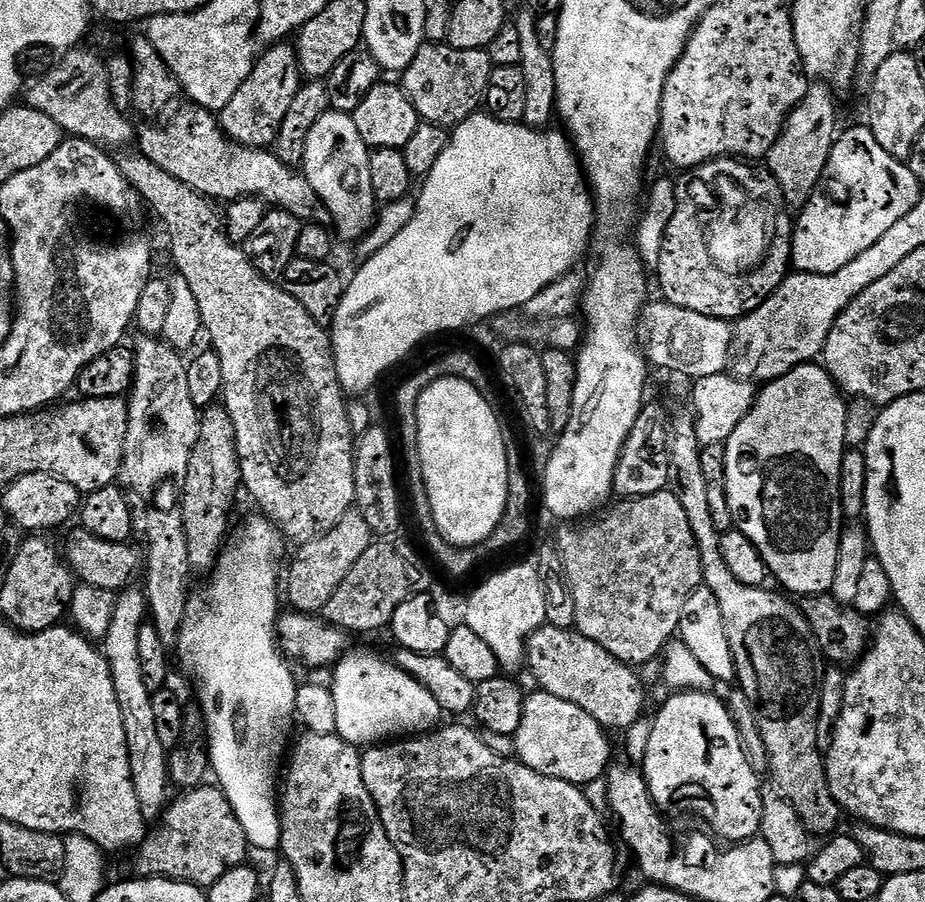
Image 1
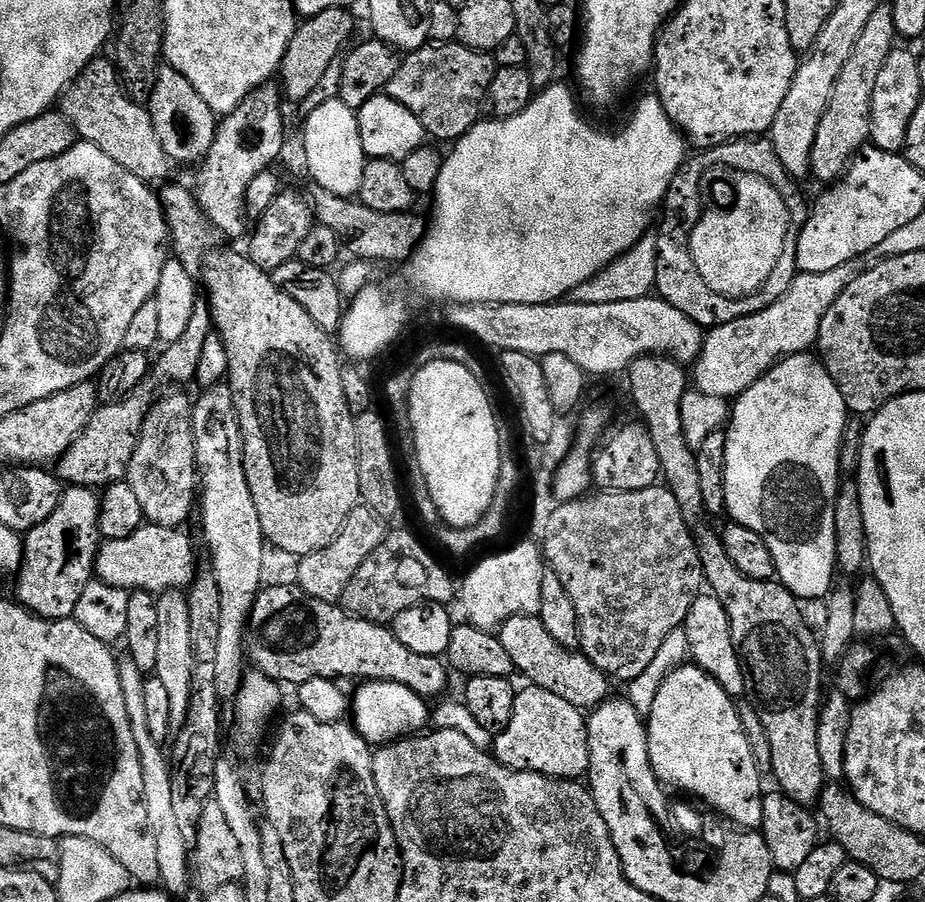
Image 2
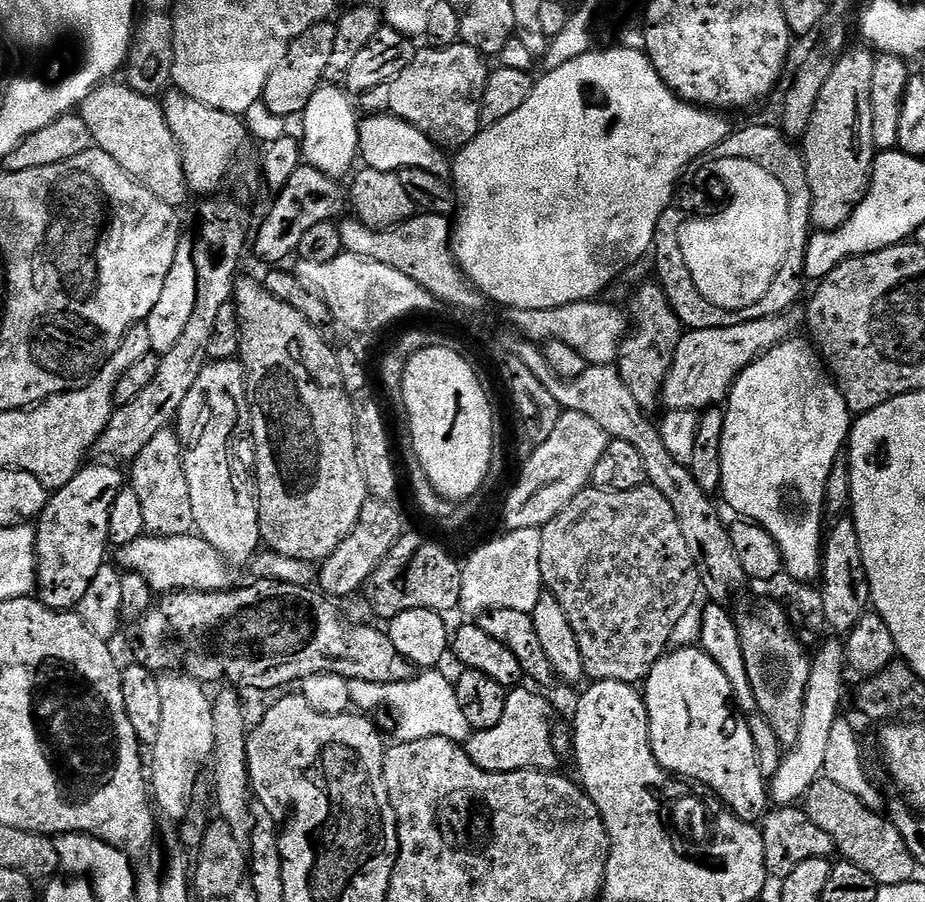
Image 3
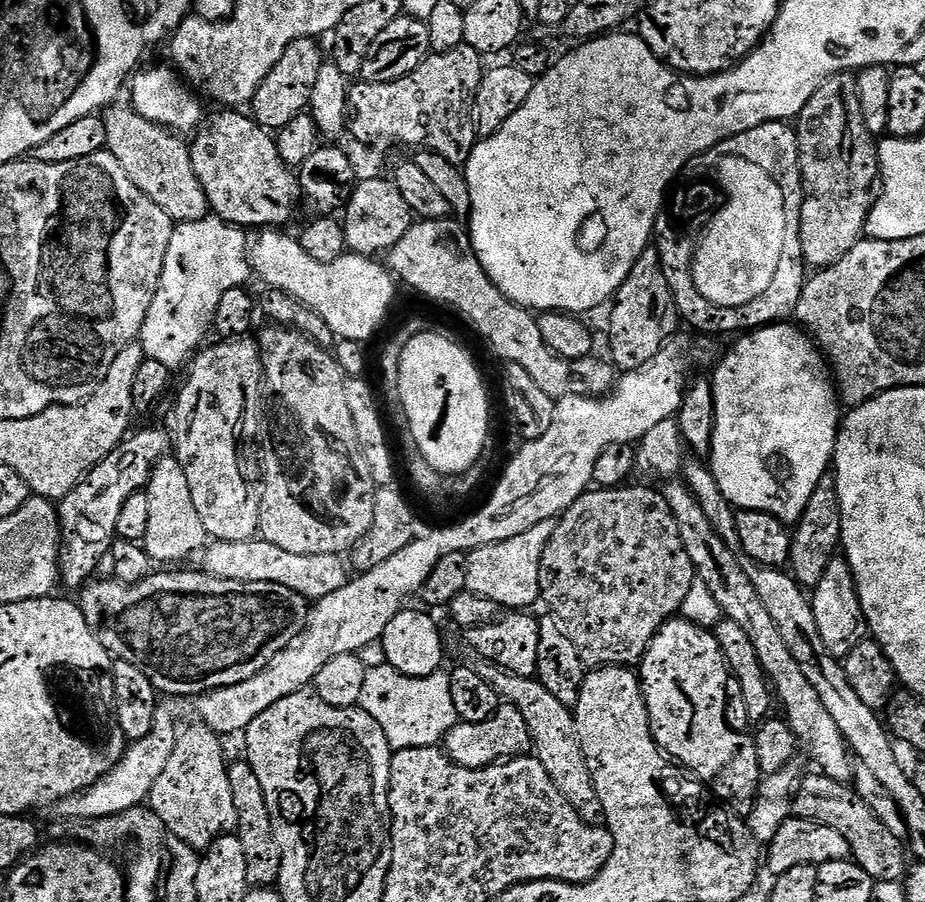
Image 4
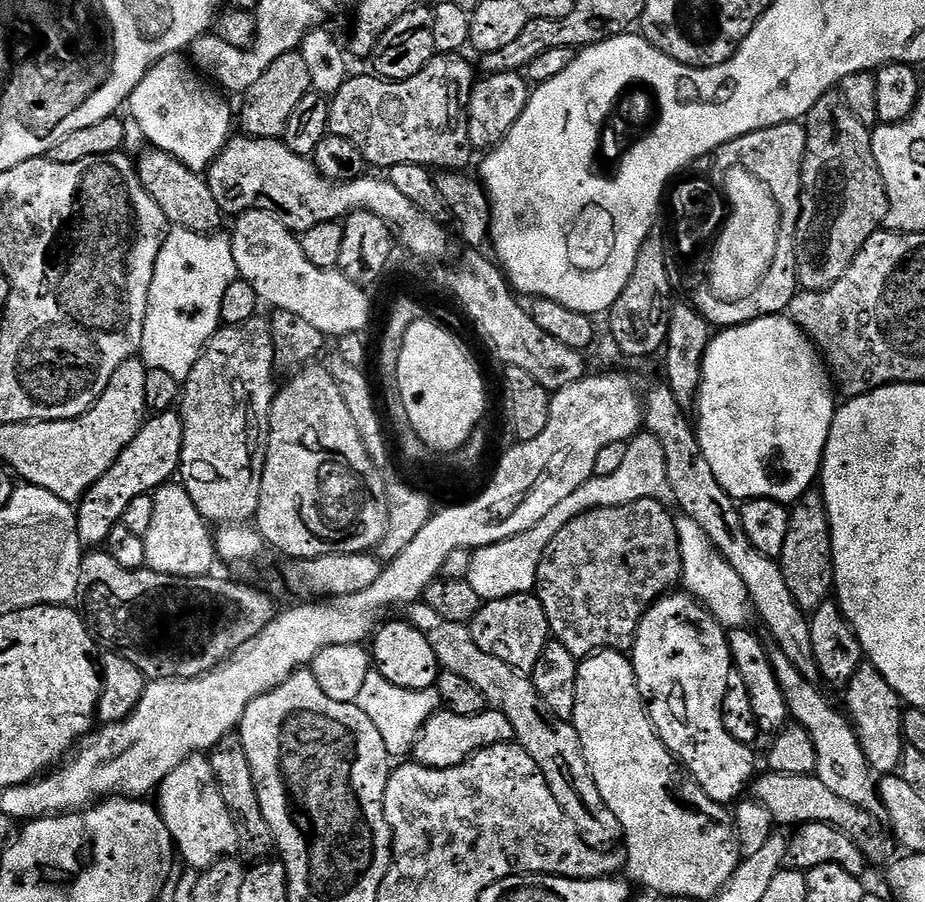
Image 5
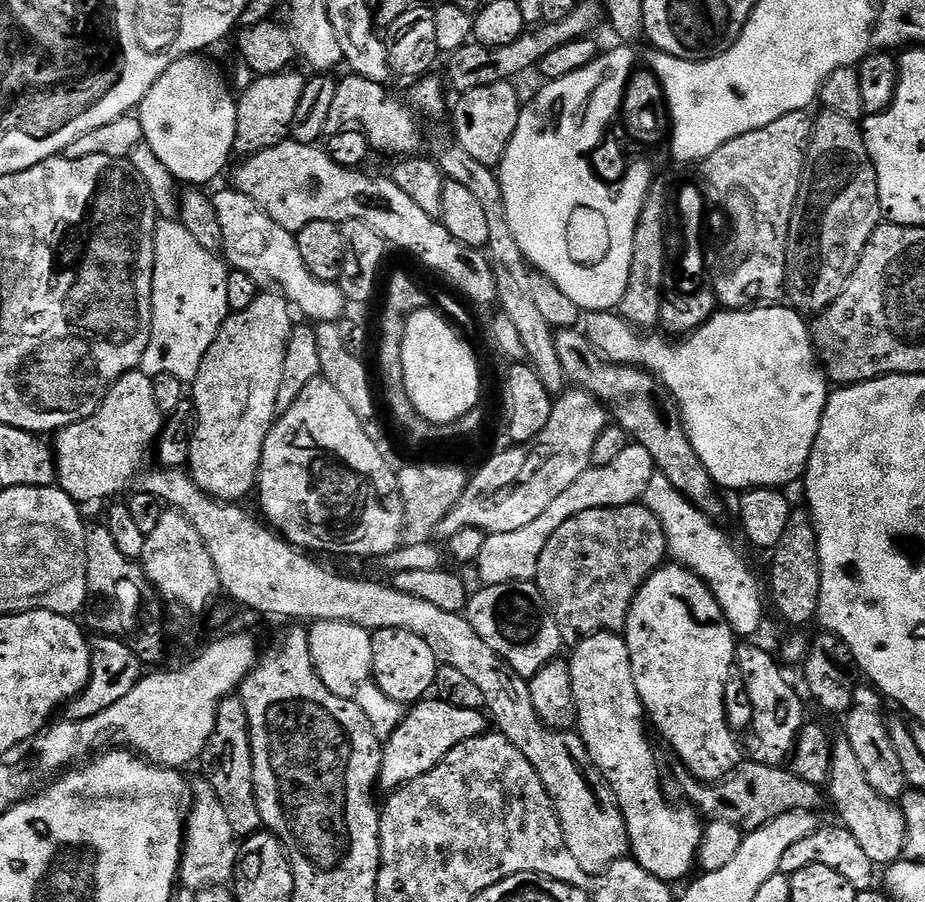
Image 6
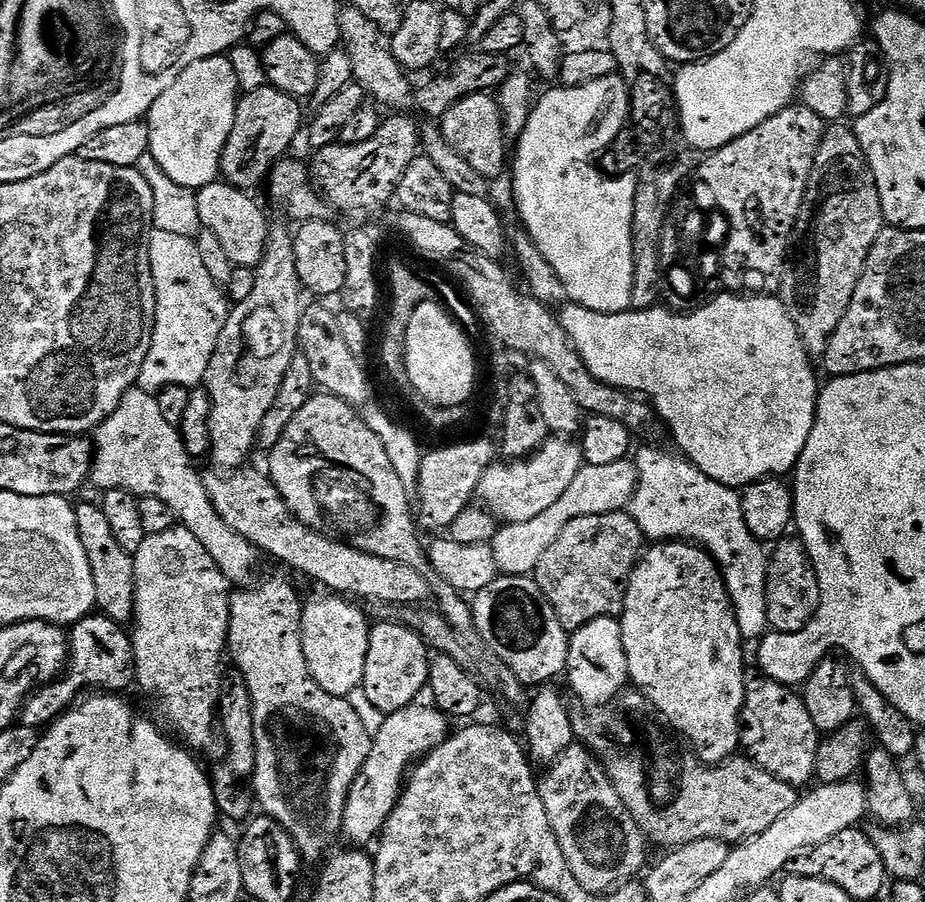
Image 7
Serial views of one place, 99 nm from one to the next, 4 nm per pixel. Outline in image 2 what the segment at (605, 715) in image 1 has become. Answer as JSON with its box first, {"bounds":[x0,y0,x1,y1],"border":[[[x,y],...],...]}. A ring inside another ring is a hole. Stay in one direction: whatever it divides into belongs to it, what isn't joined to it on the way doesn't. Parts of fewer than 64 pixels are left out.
{"bounds":[498,615,613,710],"border":[[[539,615],[510,618],[500,625],[498,635],[506,654],[510,654],[513,669],[521,672],[529,685],[550,690],[550,694],[558,694],[558,698],[581,710],[597,708],[609,699],[613,681],[583,652],[554,642],[554,638],[546,634],[546,626],[542,626]]]}

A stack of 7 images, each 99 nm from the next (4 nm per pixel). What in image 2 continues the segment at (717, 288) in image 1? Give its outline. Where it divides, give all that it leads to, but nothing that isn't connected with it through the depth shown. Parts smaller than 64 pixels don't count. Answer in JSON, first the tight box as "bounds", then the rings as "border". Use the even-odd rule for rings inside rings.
{"bounds":[655,138,810,330],"border":[[[745,138],[722,144],[719,148],[707,149],[703,153],[704,161],[701,162],[699,171],[705,174],[713,165],[731,165],[733,163],[732,156],[736,155],[740,155],[740,162],[738,162],[740,170],[749,172],[752,175],[762,176],[766,182],[772,183],[776,188],[782,190],[785,204],[788,207],[788,220],[790,222],[786,230],[786,240],[782,247],[782,254],[784,256],[782,272],[785,272],[786,275],[781,280],[779,280],[779,275],[772,275],[768,283],[762,285],[756,293],[740,299],[728,299],[725,296],[715,293],[703,281],[701,274],[698,272],[698,267],[692,261],[691,250],[689,248],[689,238],[692,228],[700,217],[699,188],[700,182],[702,186],[702,180],[700,176],[699,178],[691,176],[688,170],[677,172],[662,205],[663,211],[668,211],[668,217],[661,222],[660,232],[657,231],[655,233],[656,249],[658,250],[658,258],[656,259],[658,274],[656,275],[655,291],[658,293],[659,299],[670,302],[670,306],[674,306],[674,310],[682,310],[682,314],[686,314],[686,318],[690,318],[705,330],[717,328],[726,322],[734,322],[738,318],[749,316],[758,310],[766,310],[766,306],[774,303],[784,290],[790,286],[792,277],[797,275],[798,272],[795,258],[796,243],[800,237],[801,228],[808,221],[808,213],[810,211],[809,205],[807,203],[804,205],[803,194],[796,189],[799,187],[795,183],[790,182],[790,177],[784,171],[782,162],[778,162],[778,154],[774,152],[771,139]]]}

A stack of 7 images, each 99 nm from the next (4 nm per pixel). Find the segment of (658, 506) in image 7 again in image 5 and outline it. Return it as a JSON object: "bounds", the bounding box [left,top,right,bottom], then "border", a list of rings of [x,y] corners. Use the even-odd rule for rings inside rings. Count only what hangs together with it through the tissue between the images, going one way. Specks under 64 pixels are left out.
{"bounds":[676,514,754,629],"border":[[[682,514],[677,515],[676,529],[682,558],[680,578],[683,591],[693,596],[724,629],[749,627],[748,619],[753,619],[754,609],[746,585],[743,584],[742,578],[738,578],[734,566],[730,566],[730,562],[726,562],[726,558],[718,554],[714,542],[706,538],[706,533],[691,518],[686,518]]]}

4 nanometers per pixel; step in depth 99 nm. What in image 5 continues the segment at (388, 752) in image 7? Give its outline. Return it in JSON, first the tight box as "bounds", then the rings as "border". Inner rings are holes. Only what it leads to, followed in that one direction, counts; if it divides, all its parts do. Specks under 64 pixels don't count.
{"bounds":[414,710,513,768],"border":[[[439,710],[422,726],[414,747],[415,763],[428,768],[456,768],[463,760],[495,744],[506,744],[513,739],[510,718],[495,710],[467,716]]]}

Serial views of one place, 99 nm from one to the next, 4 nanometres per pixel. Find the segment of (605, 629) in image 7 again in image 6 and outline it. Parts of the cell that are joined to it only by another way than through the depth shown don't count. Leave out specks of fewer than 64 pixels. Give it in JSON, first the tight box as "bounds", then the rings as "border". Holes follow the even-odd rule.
{"bounds":[568,632,706,882],"border":[[[599,632],[581,640],[575,645],[573,652],[575,653],[568,661],[571,666],[571,681],[576,703],[576,728],[581,742],[586,746],[592,767],[604,777],[604,782],[612,791],[612,797],[615,798],[620,813],[624,815],[631,855],[636,863],[643,866],[650,874],[654,874],[654,878],[665,882],[684,879],[687,881],[693,875],[692,867],[694,869],[697,867],[697,856],[700,844],[703,842],[706,824],[695,808],[691,806],[675,808],[674,805],[668,804],[663,790],[660,789],[660,768],[656,765],[656,752],[648,741],[646,713],[644,704],[640,701],[638,686],[634,685],[627,640],[619,633]]]}

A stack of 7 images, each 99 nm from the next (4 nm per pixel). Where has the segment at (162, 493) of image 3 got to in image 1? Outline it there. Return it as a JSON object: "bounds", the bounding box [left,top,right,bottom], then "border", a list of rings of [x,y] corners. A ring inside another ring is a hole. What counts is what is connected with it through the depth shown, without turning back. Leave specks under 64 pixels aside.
{"bounds":[122,335,202,496],"border":[[[141,335],[139,339],[140,341],[134,344],[136,354],[134,382],[131,393],[127,397],[128,425],[122,480],[133,493],[136,491],[140,496],[152,496],[171,476],[182,478],[188,473],[190,454],[198,442],[202,412],[194,406],[190,398],[190,389],[186,382],[188,366],[185,357],[180,357],[183,355],[163,338]]]}

